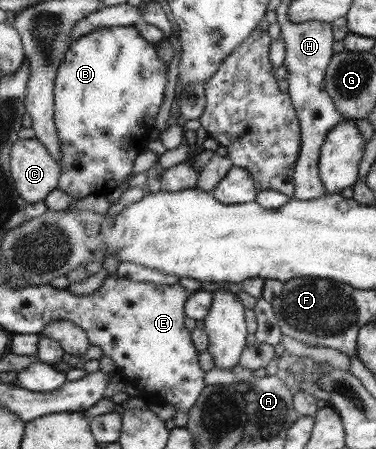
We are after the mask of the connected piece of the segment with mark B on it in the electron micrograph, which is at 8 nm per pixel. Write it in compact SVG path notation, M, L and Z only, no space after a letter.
M100 28L68 45L53 79L53 124L59 143L61 174L57 188L75 199L113 190L131 172L137 154L145 150L155 114L163 102L167 63L157 59L153 43L143 40L136 28Z

